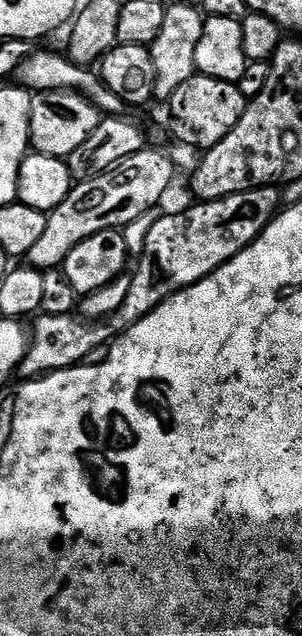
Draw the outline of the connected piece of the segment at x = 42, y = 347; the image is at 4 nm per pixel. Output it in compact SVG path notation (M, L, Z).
M267 187L264 189L249 189L236 195L228 195L224 199L215 201L204 201L194 203L191 209L186 209L183 213L170 213L167 217L162 217L159 221L154 221L150 225L150 230L146 233L146 238L142 241L142 258L138 261L138 266L132 269L132 287L128 290L128 295L112 315L102 318L100 321L83 319L81 316L69 313L68 315L48 315L42 313L33 318L34 333L29 334L26 354L20 364L18 373L23 378L33 379L35 377L45 377L47 373L59 373L62 369L72 369L75 365L83 364L98 348L109 346L111 342L127 333L132 326L144 315L148 315L164 299L168 299L172 294L187 289L190 285L195 285L198 281L203 281L208 275L212 275L224 263L228 263L240 251L244 251L253 243L263 231L270 226L280 209L280 193L277 188Z

